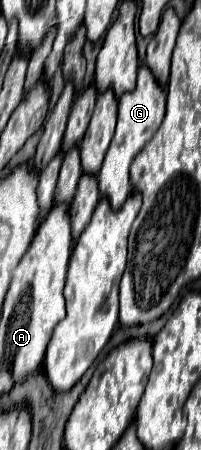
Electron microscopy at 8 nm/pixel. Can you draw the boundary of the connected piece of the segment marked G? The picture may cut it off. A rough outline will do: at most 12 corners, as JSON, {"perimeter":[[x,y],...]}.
{"perimeter":[[147,66],[119,98],[115,136],[97,174],[117,210],[129,166],[165,116],[165,88]]}

